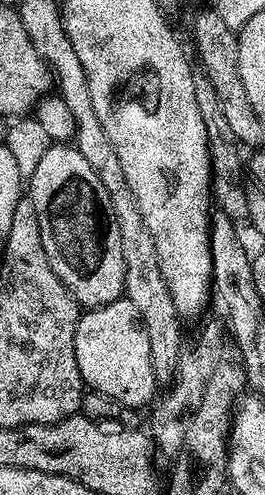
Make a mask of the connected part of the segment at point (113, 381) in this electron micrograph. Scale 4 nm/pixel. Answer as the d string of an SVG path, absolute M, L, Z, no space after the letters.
M120 296L104 306L93 306L84 309L79 316L79 323L75 329L75 355L77 368L83 377L84 387L105 392L105 396L113 396L122 406L132 408L146 407L156 397L157 383L151 367L151 353L149 352L149 336L139 319L137 308L126 296Z

